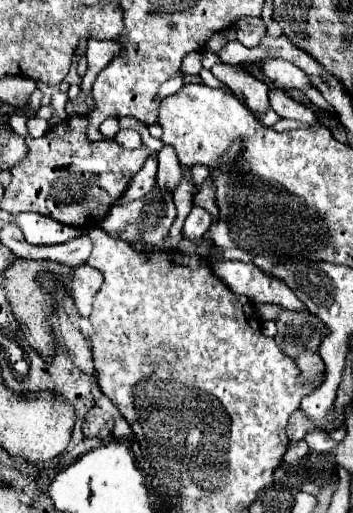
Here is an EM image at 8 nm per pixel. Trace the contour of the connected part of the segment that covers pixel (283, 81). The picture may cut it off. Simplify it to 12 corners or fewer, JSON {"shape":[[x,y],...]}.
{"shape":[[283,59],[257,61],[283,91],[313,87],[307,73]]}

